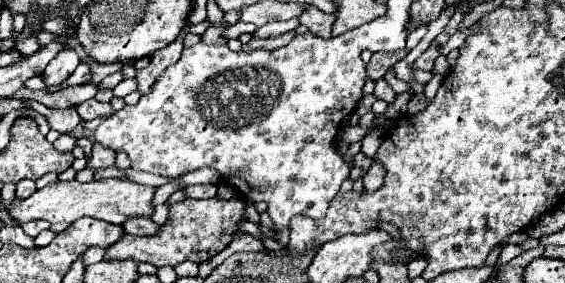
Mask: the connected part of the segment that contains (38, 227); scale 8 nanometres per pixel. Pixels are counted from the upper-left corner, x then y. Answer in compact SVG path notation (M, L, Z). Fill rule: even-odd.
M31 221L31 223L25 223L25 225L21 225L21 229L27 233L27 235L31 235L31 237L37 237L43 229L49 229L51 225L47 223L47 221Z

